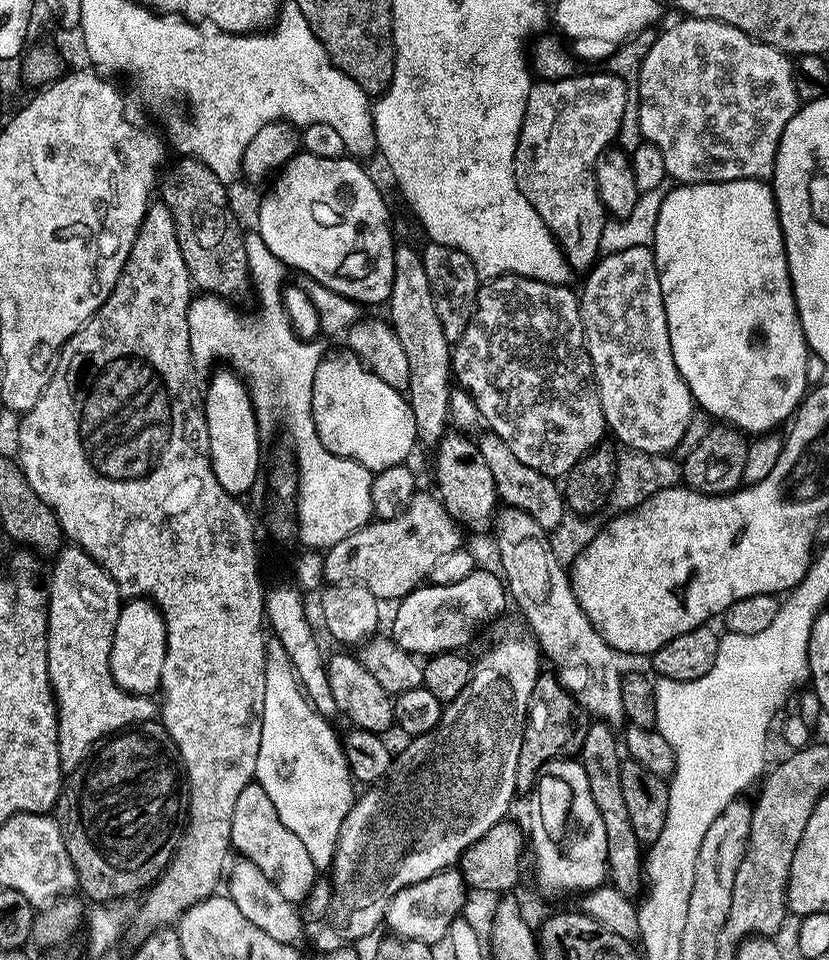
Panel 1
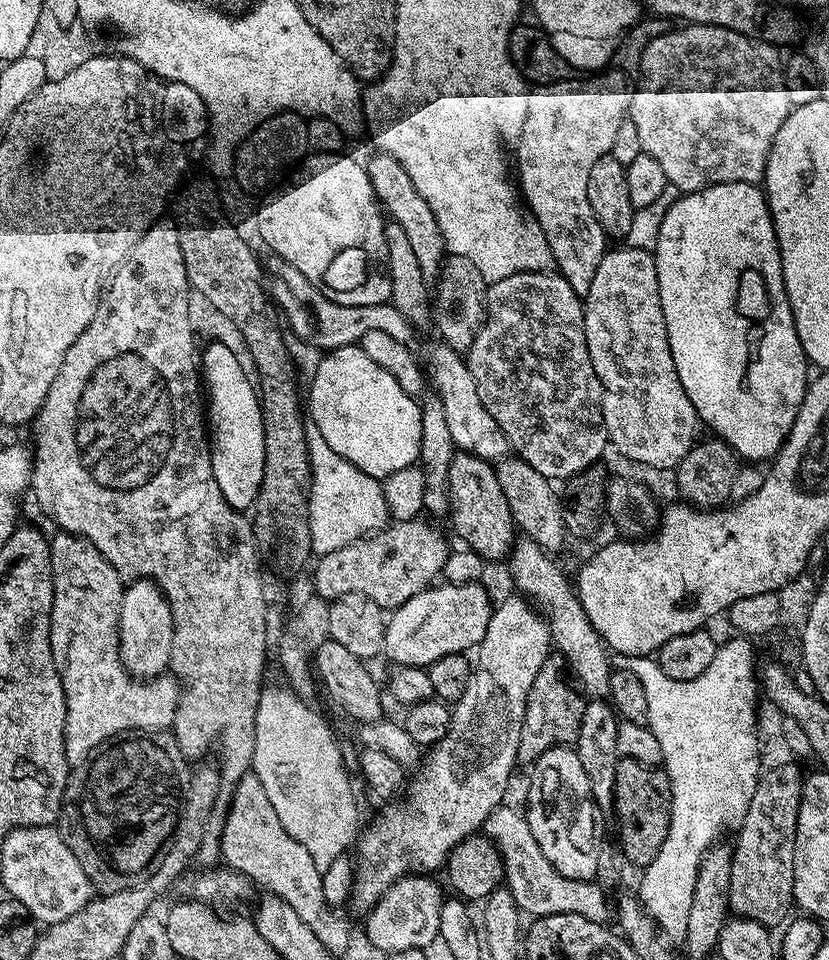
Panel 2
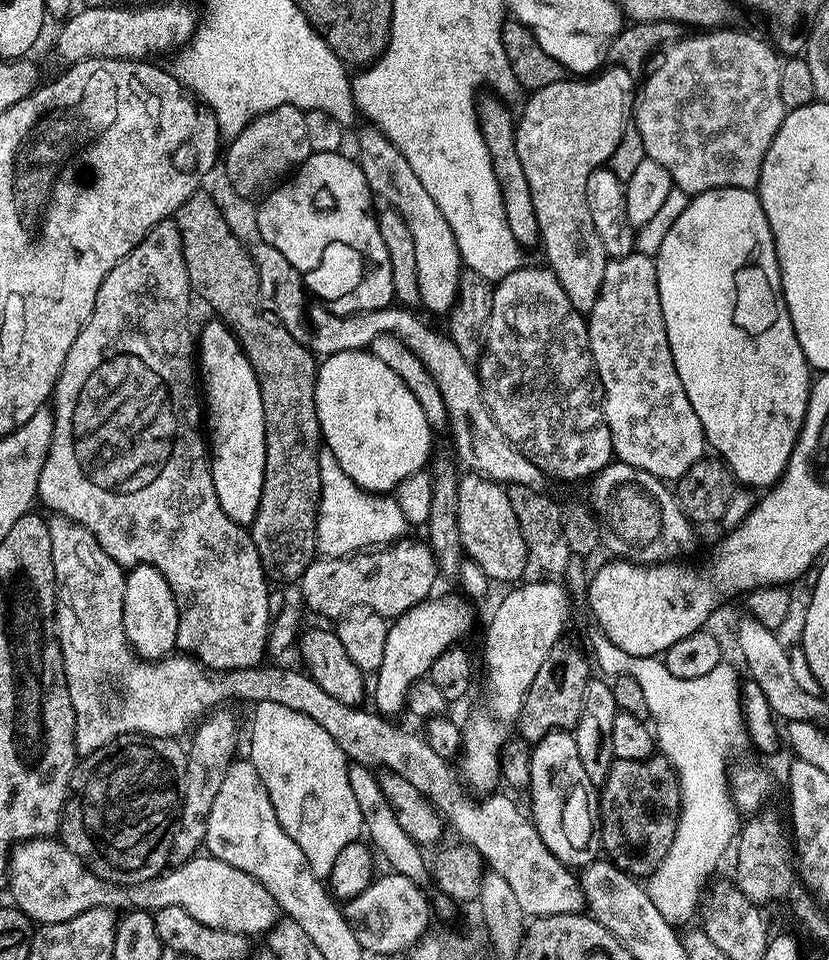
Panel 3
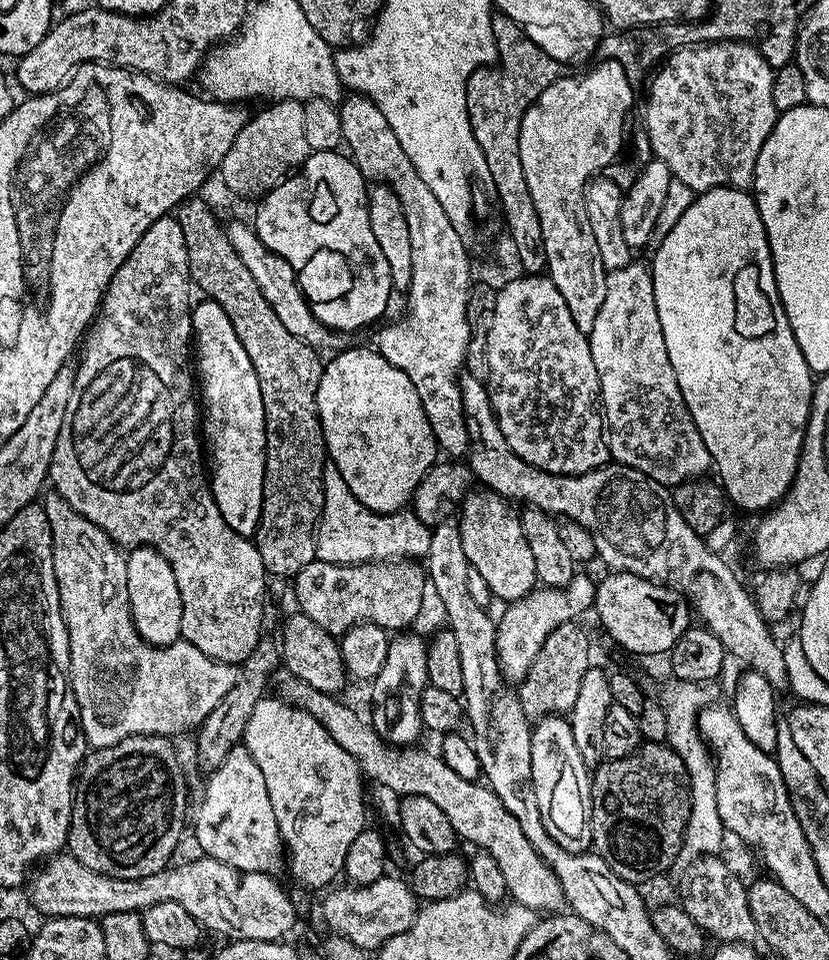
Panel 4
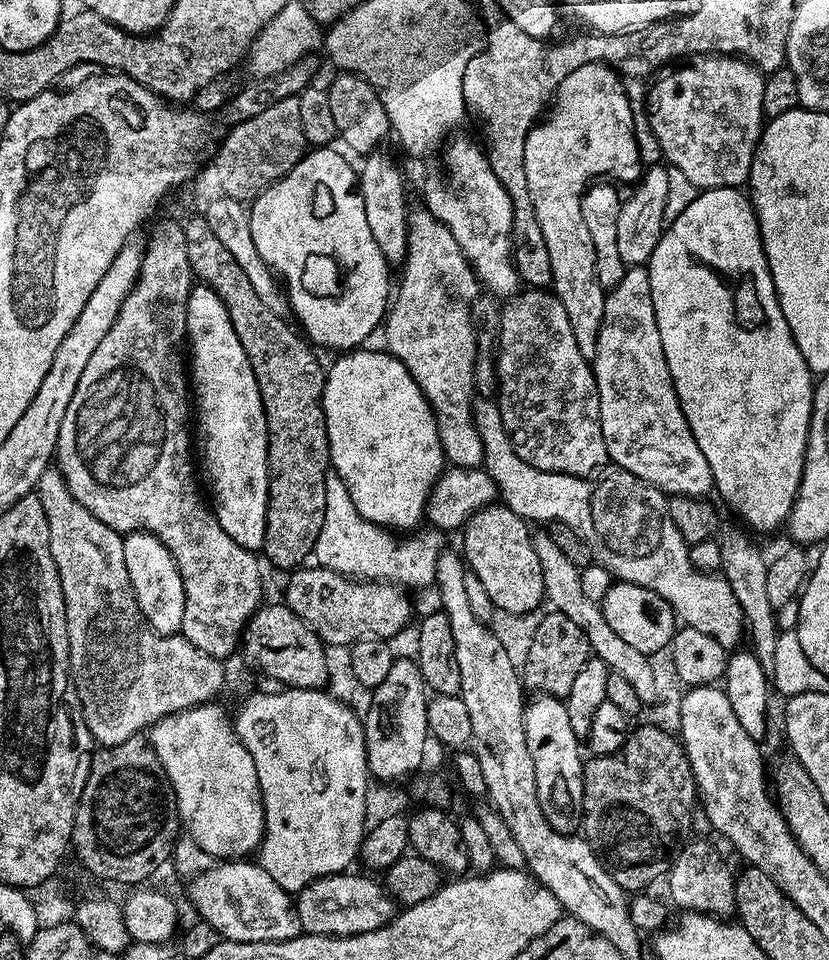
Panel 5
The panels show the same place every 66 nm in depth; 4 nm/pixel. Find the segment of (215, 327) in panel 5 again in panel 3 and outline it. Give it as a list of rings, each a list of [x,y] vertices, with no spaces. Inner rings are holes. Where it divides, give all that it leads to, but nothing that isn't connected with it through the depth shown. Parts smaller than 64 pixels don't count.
[[[211,318],[198,332],[198,372],[202,377],[202,392],[206,397],[206,436],[210,441],[210,463],[214,490],[222,510],[234,522],[251,526],[258,514],[258,502],[262,498],[262,482],[266,466],[266,434],[264,433],[264,415],[262,414],[262,394],[258,378],[240,348],[236,335],[219,318]]]

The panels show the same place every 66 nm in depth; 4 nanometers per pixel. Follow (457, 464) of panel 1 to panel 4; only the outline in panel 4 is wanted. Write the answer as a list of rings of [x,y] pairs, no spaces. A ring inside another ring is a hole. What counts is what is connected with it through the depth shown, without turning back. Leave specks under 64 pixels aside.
[[[469,491],[458,508],[460,511],[458,523],[462,534],[462,550],[466,550],[466,558],[472,571],[482,574],[482,579],[486,581],[486,586],[490,586],[493,597],[497,601],[513,602],[520,600],[535,589],[538,584],[534,570],[534,553],[530,550],[530,546],[526,546],[526,534],[522,534],[520,512],[517,509],[512,509],[515,507],[496,492],[476,491]]]

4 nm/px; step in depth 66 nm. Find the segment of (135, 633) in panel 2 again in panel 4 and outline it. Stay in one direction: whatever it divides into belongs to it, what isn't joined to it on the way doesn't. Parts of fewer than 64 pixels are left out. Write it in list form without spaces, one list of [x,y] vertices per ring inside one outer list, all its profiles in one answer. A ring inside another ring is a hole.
[[[154,548],[131,549],[126,556],[126,586],[130,590],[132,621],[147,644],[174,644],[181,639],[182,594],[174,582],[174,570]]]

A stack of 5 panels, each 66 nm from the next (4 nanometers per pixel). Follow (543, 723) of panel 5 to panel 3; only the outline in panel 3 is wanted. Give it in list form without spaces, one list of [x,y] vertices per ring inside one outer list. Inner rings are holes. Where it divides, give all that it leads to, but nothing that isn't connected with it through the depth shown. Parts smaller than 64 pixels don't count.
[[[568,730],[551,732],[536,743],[531,754],[528,783],[532,792],[530,819],[554,858],[573,870],[583,870],[597,859],[602,845],[598,835],[598,804],[594,799],[594,785],[586,770],[582,770],[576,737]]]

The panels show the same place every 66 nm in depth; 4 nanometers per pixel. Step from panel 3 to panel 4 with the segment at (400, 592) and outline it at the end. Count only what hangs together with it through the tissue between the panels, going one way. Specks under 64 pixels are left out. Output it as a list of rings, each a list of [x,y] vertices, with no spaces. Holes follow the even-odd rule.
[[[315,560],[310,562],[310,566],[306,566],[297,576],[294,577],[294,587],[298,594],[298,606],[300,611],[305,612],[310,618],[314,618],[314,622],[318,622],[318,626],[322,626],[322,630],[326,630],[331,636],[337,638],[349,632],[355,624],[370,623],[376,624],[385,630],[393,630],[392,628],[400,628],[396,630],[404,630],[407,624],[412,624],[420,616],[420,607],[424,604],[424,588],[426,592],[426,572],[423,567],[420,568],[416,564],[400,564],[404,562],[369,562],[366,564],[331,564],[325,560]]]

